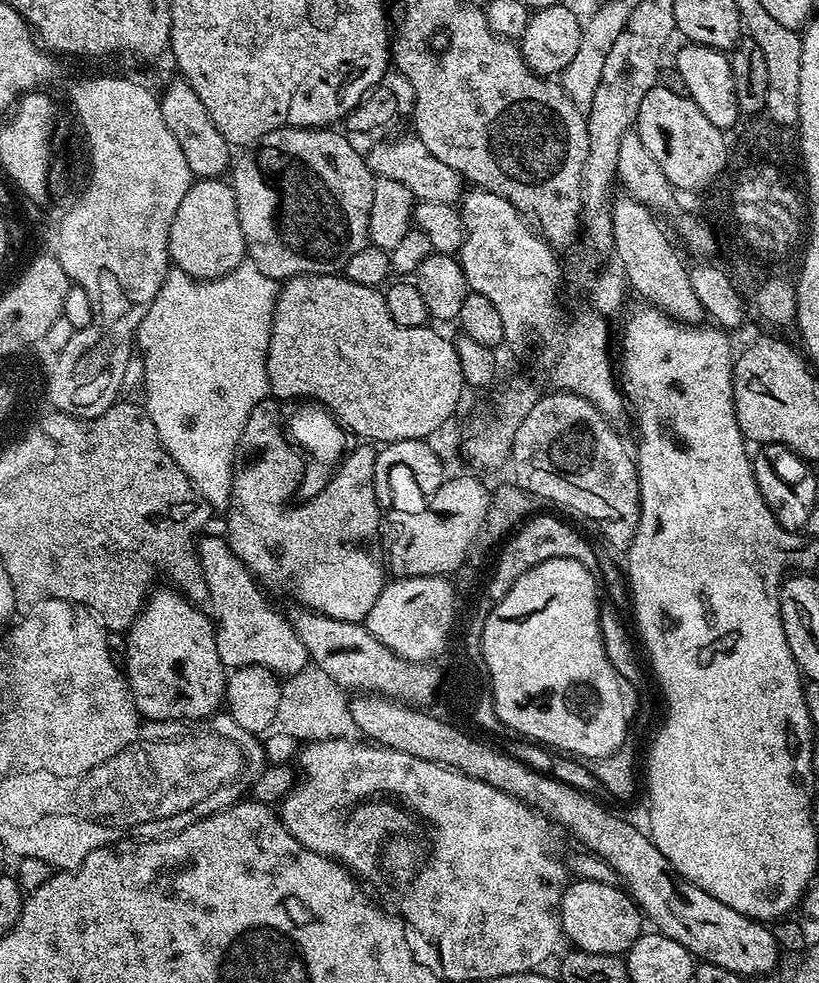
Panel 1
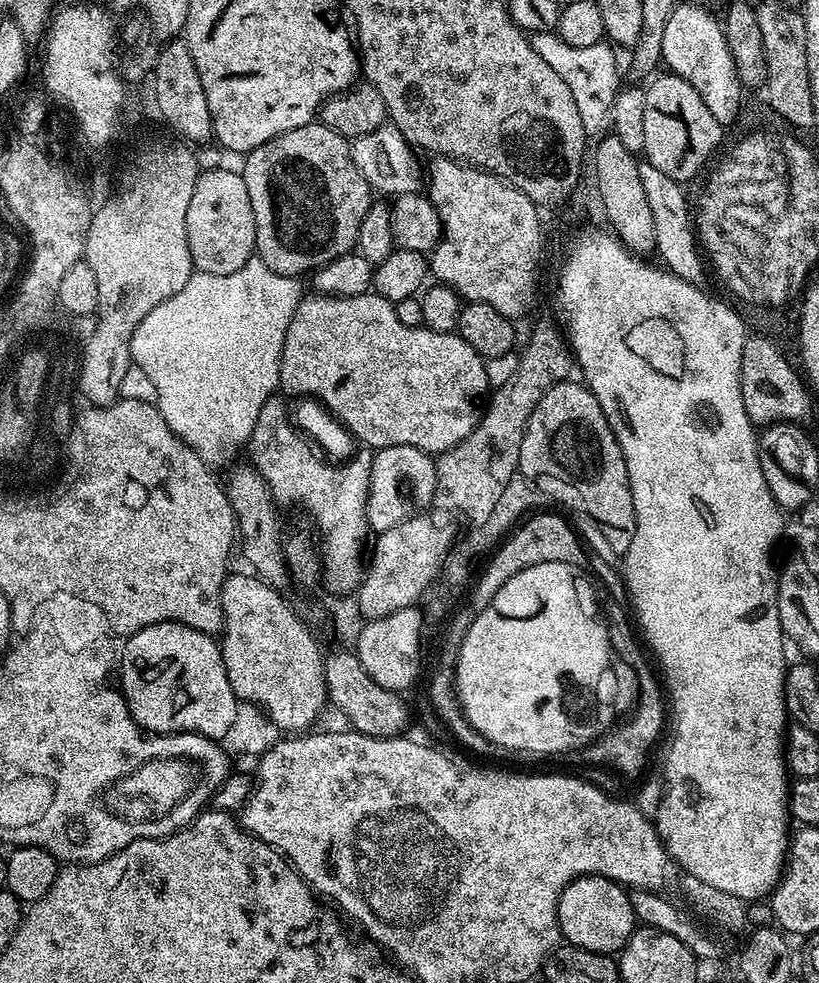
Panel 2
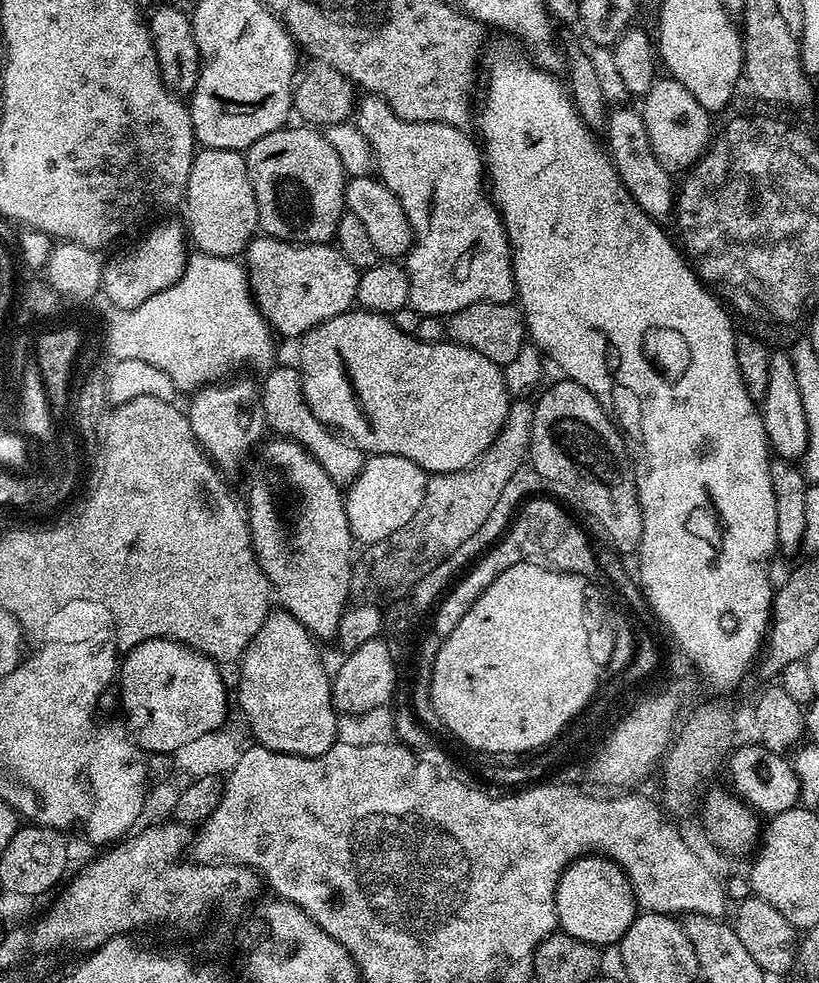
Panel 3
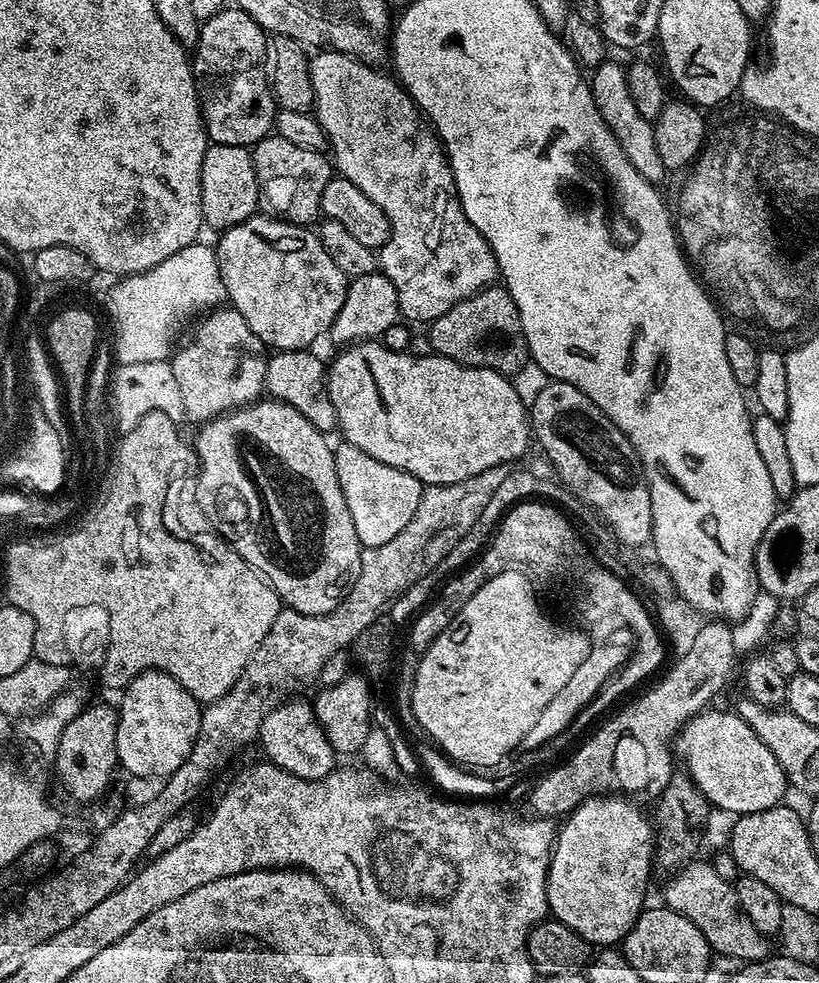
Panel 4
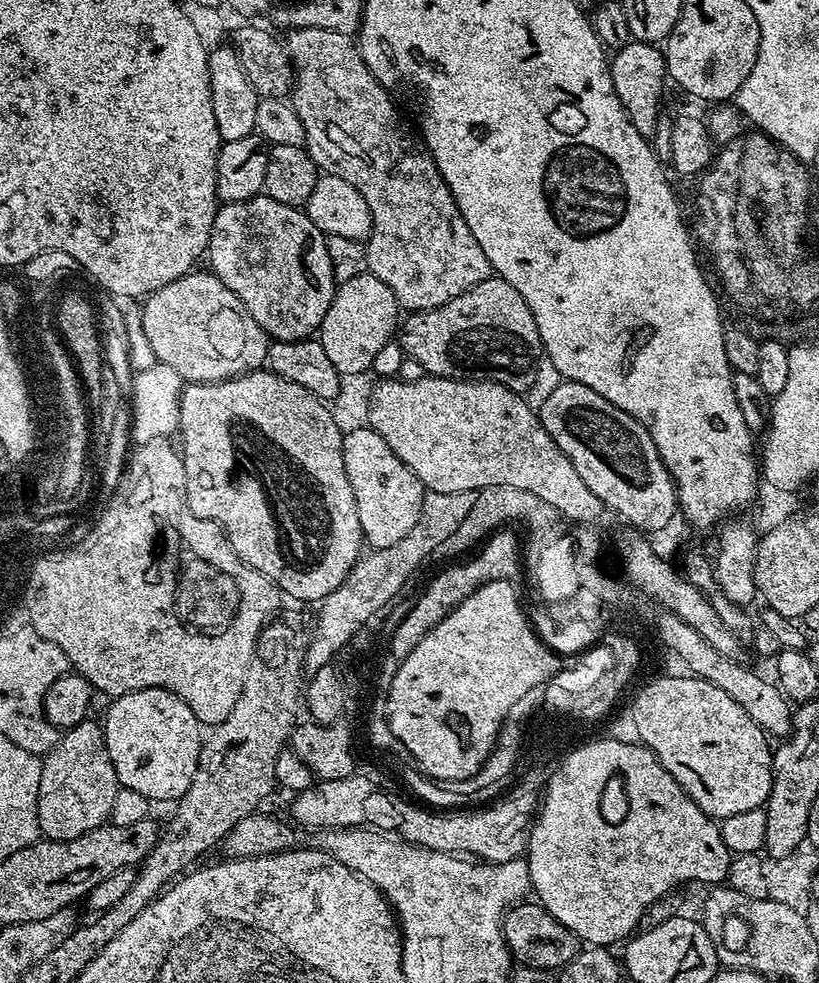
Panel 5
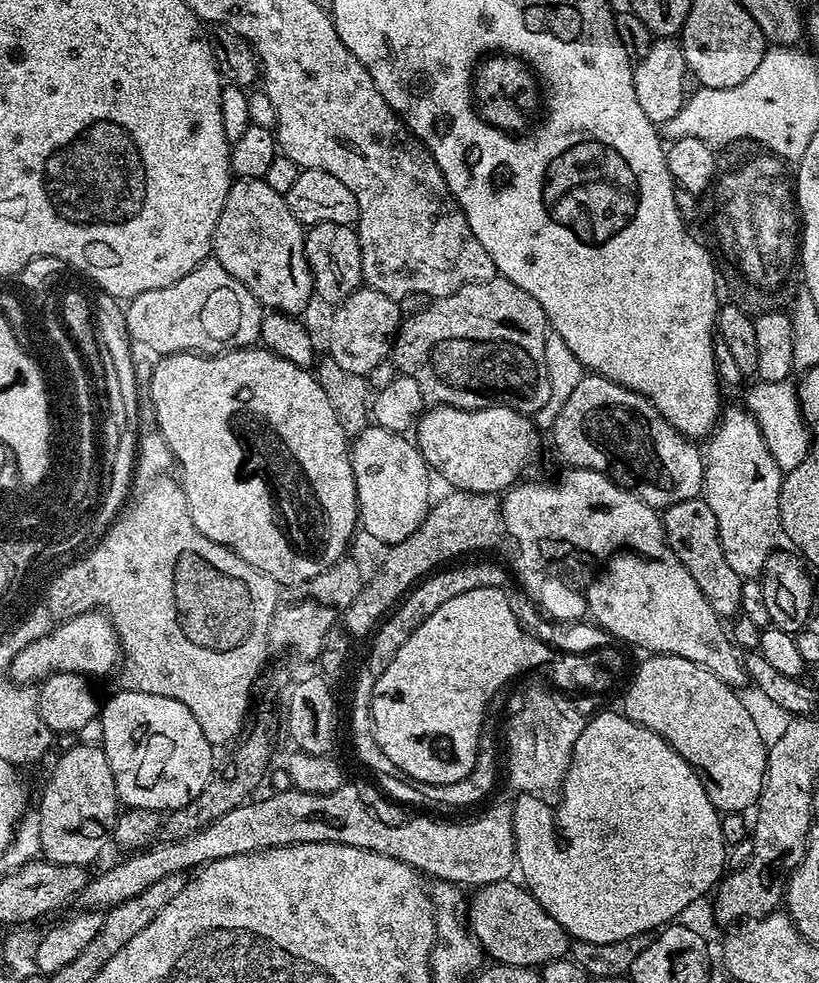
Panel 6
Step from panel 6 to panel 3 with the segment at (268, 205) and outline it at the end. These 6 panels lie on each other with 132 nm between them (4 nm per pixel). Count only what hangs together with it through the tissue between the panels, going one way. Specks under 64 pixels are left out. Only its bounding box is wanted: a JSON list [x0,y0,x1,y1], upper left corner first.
[242,234,360,338]

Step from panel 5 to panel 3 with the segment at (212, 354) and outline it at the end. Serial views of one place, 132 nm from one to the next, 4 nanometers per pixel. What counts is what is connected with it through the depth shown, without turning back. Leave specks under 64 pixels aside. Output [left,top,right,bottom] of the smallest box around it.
[186,376,266,474]

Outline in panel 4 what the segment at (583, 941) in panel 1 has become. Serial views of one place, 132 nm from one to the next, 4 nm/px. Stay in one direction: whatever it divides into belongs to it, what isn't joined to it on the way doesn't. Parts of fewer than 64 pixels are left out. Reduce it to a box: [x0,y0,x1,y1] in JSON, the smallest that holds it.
[548,798,654,946]

